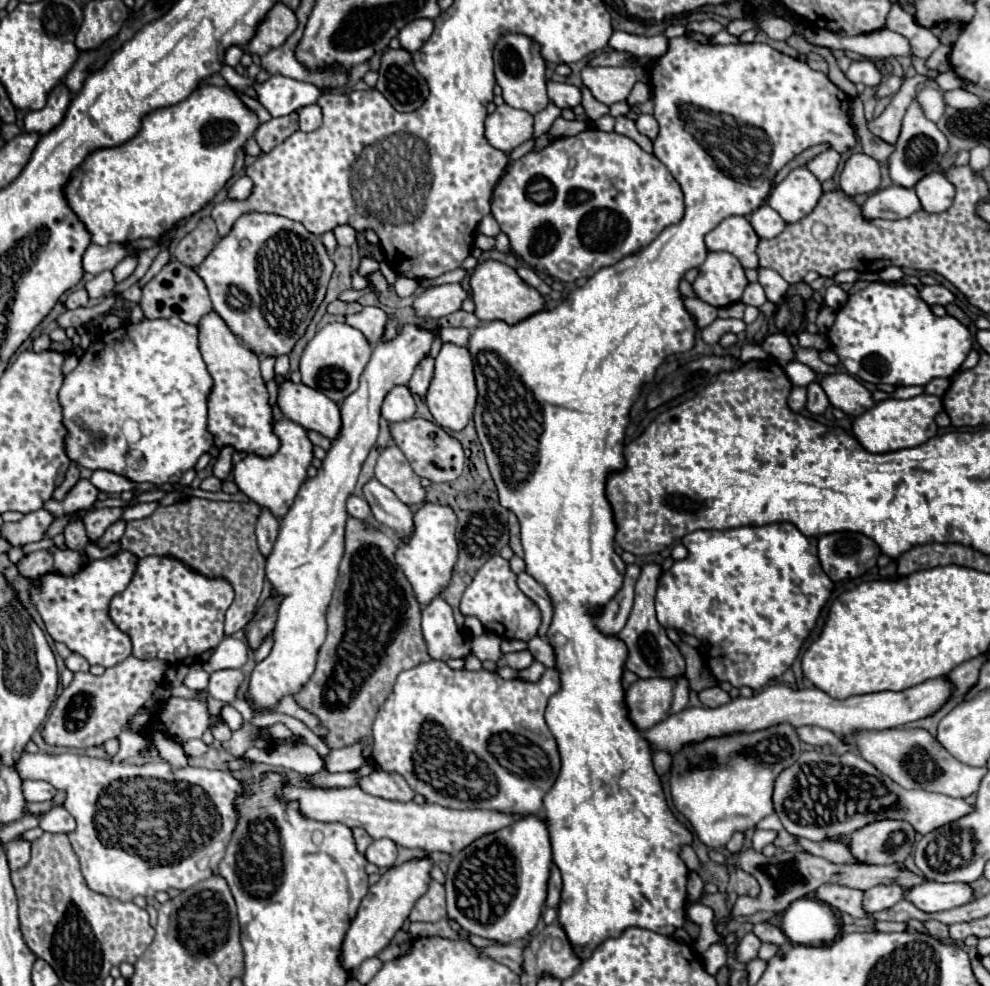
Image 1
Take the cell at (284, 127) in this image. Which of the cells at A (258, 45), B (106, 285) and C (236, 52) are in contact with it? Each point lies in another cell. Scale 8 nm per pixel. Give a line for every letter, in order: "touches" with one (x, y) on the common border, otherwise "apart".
A: apart
B: apart
C: apart

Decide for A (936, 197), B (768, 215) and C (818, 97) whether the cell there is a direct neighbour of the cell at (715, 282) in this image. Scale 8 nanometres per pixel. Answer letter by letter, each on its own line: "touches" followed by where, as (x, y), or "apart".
A: apart
B: apart
C: touches (705, 259)

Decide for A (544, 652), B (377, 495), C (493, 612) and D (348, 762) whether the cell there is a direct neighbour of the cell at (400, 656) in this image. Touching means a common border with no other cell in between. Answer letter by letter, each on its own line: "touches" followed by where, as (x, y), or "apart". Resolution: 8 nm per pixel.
A: apart
B: touches (388, 530)
C: apart
D: touches (352, 745)

